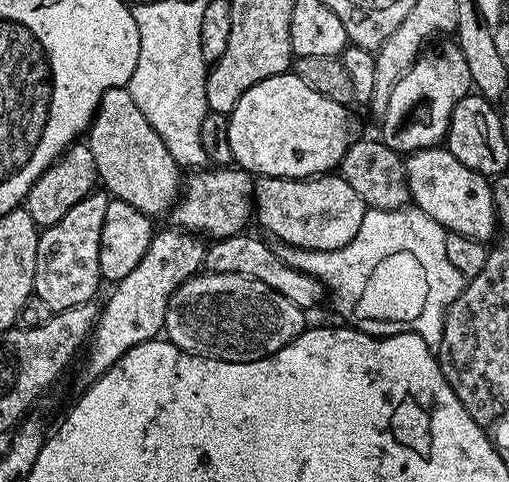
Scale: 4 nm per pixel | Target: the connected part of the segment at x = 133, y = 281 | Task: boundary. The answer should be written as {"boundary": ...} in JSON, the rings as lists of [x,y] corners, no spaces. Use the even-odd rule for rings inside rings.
{"boundary":[[[178,228],[163,230],[154,235],[149,244],[149,252],[141,256],[141,264],[125,276],[125,280],[114,283],[111,299],[101,306],[101,313],[96,321],[93,335],[86,351],[87,363],[83,366],[83,374],[87,380],[99,378],[129,348],[142,342],[158,339],[165,330],[167,302],[173,292],[188,278],[194,278],[204,269],[207,261],[208,243],[200,235]]]}

